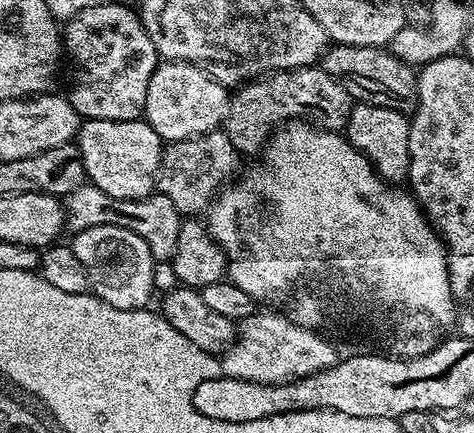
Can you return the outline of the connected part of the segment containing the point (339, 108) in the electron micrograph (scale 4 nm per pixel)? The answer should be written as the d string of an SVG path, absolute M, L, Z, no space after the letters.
M323 66L299 67L293 71L273 71L237 88L228 105L222 130L230 137L241 156L263 152L267 142L281 125L301 117L325 115L329 124L347 120L354 106L353 97Z

